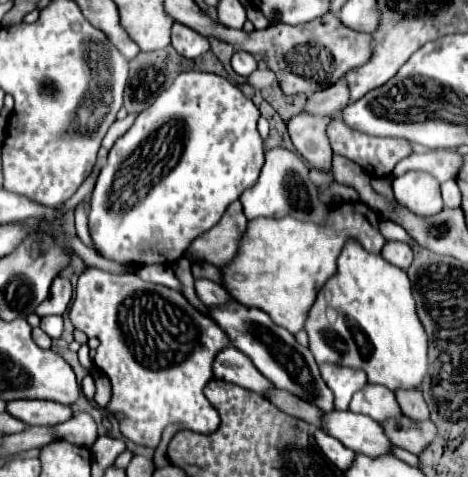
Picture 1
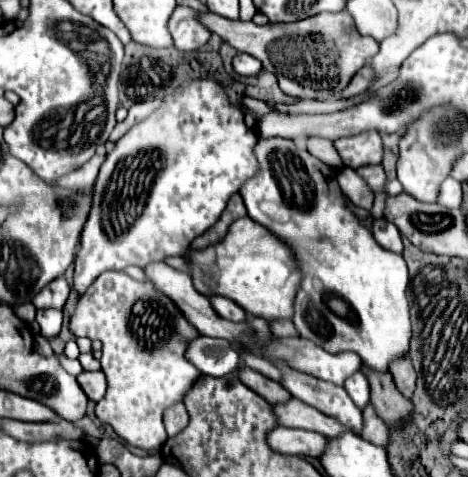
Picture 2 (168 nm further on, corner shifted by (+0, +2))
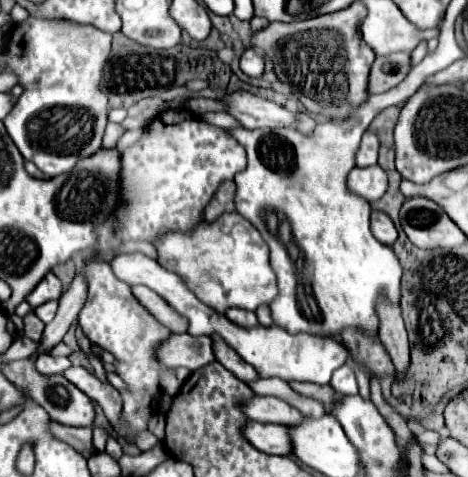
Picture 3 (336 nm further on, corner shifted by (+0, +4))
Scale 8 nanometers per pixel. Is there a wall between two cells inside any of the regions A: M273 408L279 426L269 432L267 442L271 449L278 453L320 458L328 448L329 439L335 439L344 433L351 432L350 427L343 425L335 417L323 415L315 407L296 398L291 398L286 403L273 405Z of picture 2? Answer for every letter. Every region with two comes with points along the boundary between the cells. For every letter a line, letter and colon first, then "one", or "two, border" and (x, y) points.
A: two, border (279, 426), (306, 428), (320, 432), (329, 438)

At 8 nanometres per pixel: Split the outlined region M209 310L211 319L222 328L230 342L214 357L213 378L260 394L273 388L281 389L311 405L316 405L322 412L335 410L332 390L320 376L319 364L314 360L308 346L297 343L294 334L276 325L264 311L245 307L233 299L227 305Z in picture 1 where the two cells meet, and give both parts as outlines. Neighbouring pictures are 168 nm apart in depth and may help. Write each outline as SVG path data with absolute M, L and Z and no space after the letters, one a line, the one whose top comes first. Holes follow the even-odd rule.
M233 299L227 305L209 310L211 319L226 333L230 344L252 360L258 372L272 383L273 388L292 393L299 399L316 405L322 412L335 410L332 390L320 376L319 364L314 360L308 346L297 343L294 334L276 325L264 311L245 307Z
M232 344L215 355L212 374L213 378L234 383L255 393L263 394L273 389L272 383L258 372L252 360Z

